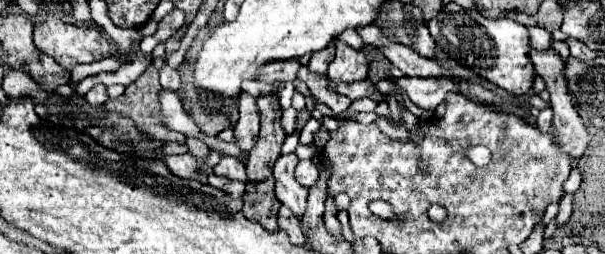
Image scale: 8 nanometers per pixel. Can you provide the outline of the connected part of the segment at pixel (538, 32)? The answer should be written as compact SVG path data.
M529 27L529 33L531 33L531 45L533 49L537 51L549 51L551 49L551 33L541 29L541 27Z

